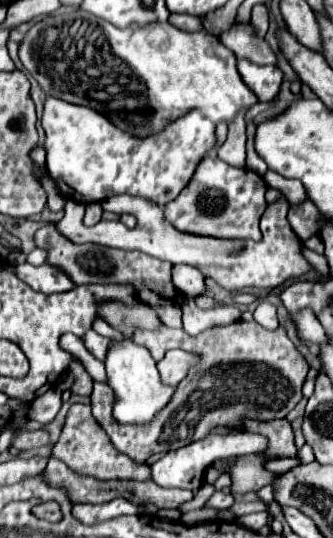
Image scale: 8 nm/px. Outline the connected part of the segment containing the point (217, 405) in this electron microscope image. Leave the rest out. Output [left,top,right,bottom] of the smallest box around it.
[92,321,308,463]

